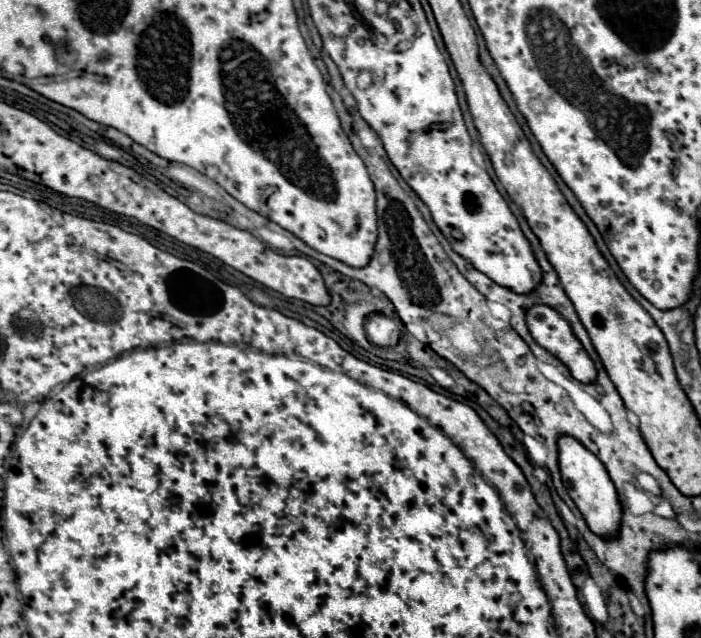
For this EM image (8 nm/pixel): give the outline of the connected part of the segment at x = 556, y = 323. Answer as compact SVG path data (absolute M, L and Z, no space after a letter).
M536 304L536 306L530 306L528 312L526 312L526 324L528 324L528 330L532 334L532 338L542 346L546 348L550 354L554 354L568 370L570 374L580 380L580 382L594 382L596 380L596 368L594 368L594 362L590 360L590 356L586 354L582 342L576 338L572 326L568 324L568 320L564 320L554 308L546 306L546 304Z

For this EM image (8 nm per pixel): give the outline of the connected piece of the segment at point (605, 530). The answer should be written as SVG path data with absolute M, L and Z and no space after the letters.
M566 434L558 438L558 464L560 464L562 480L566 482L566 490L568 490L570 498L574 500L574 504L578 506L578 510L582 512L588 528L602 538L616 536L620 518L622 518L622 508L620 508L616 488L614 488L604 464L582 442L578 442L576 438L566 436Z

